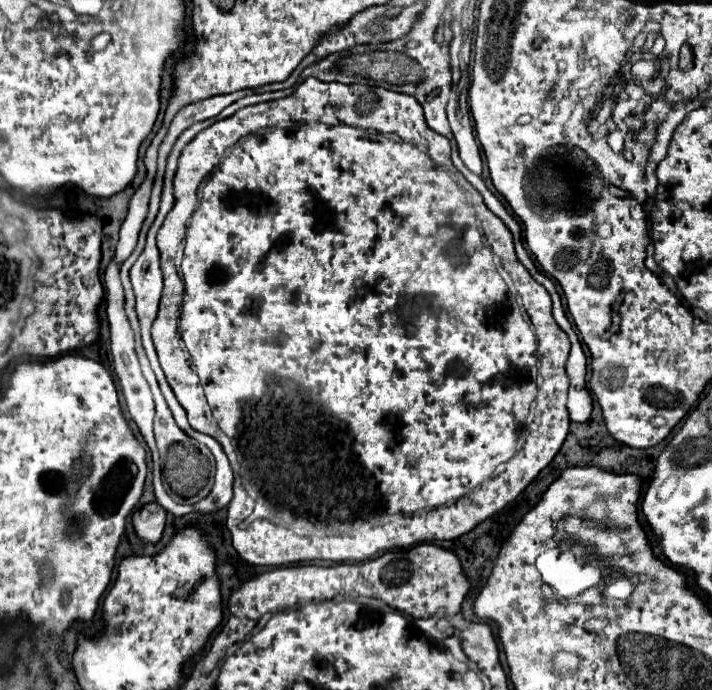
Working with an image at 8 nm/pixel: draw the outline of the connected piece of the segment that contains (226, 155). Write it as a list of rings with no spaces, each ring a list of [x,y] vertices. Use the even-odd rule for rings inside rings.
[[[308,78],[308,80],[304,80],[304,82],[302,82],[302,84],[300,84],[300,86],[298,86],[298,88],[296,88],[296,90],[294,90],[294,94],[292,94],[292,96],[286,96],[286,98],[280,98],[280,100],[274,100],[274,102],[264,102],[264,104],[256,104],[256,106],[246,106],[246,108],[242,108],[242,110],[238,110],[238,112],[236,112],[236,114],[234,114],[234,116],[230,116],[230,118],[226,118],[226,120],[222,120],[222,122],[216,122],[216,124],[212,124],[212,126],[210,126],[210,128],[206,128],[206,130],[204,130],[204,132],[200,132],[200,134],[198,134],[198,136],[196,136],[196,138],[194,138],[194,140],[192,140],[192,142],[190,142],[190,144],[186,144],[186,148],[184,148],[184,150],[182,150],[182,154],[180,154],[180,158],[178,158],[178,170],[176,170],[176,176],[174,176],[174,198],[176,198],[176,202],[174,202],[174,208],[172,208],[172,210],[170,210],[170,212],[168,212],[168,216],[166,216],[166,220],[164,220],[164,224],[162,224],[162,228],[160,228],[160,232],[158,232],[158,236],[156,236],[156,242],[158,242],[158,248],[160,248],[160,256],[162,256],[162,272],[164,272],[164,292],[162,292],[162,302],[160,302],[160,312],[158,312],[158,318],[156,318],[156,320],[154,320],[154,324],[152,324],[152,340],[154,340],[154,346],[156,346],[156,352],[158,352],[158,360],[160,360],[160,366],[162,366],[162,370],[164,370],[164,374],[166,374],[166,380],[168,380],[168,384],[170,384],[170,388],[172,388],[172,390],[174,390],[174,394],[176,394],[176,398],[178,398],[178,402],[180,402],[180,404],[182,404],[182,406],[184,406],[184,410],[186,410],[186,412],[188,412],[188,422],[190,422],[190,424],[192,424],[192,428],[194,428],[194,430],[200,430],[200,432],[204,432],[204,434],[210,434],[210,436],[212,436],[212,438],[216,438],[216,440],[218,440],[218,442],[220,442],[220,444],[222,444],[222,448],[224,448],[224,450],[226,450],[226,454],[228,454],[228,458],[230,458],[230,464],[232,464],[232,468],[234,468],[234,472],[236,472],[236,482],[234,482],[234,498],[232,498],[232,502],[230,502],[230,504],[228,504],[228,522],[226,522],[226,526],[228,526],[228,530],[230,530],[230,534],[232,534],[232,546],[234,546],[234,548],[236,548],[236,550],[238,550],[238,554],[240,554],[240,556],[242,556],[242,558],[244,558],[244,560],[246,560],[246,562],[250,562],[250,564],[256,564],[256,566],[284,566],[284,564],[296,564],[296,562],[312,562],[312,561],[317,561],[317,560],[324,560],[324,561],[331,561],[331,562],[335,562],[335,563],[340,563],[340,562],[362,562],[362,560],[368,560],[368,558],[374,558],[374,556],[376,556],[376,552],[384,552],[384,550],[390,550],[390,548],[410,548],[410,546],[414,546],[414,544],[420,544],[420,542],[436,542],[436,540],[454,540],[454,538],[458,538],[458,536],[462,536],[462,534],[466,534],[466,532],[470,532],[470,530],[472,530],[472,528],[474,528],[474,526],[478,526],[478,524],[480,524],[480,522],[484,522],[484,520],[486,520],[486,518],[490,518],[490,516],[494,516],[494,514],[496,514],[496,512],[500,512],[500,510],[502,510],[502,508],[504,508],[504,506],[506,506],[506,504],[510,504],[510,502],[512,502],[512,500],[516,500],[516,496],[518,496],[518,494],[522,494],[522,488],[526,488],[526,486],[528,486],[528,484],[530,484],[530,482],[532,482],[532,480],[534,480],[534,478],[536,478],[536,476],[538,476],[538,474],[540,474],[540,470],[542,470],[542,468],[546,468],[546,466],[548,466],[548,464],[550,464],[550,462],[552,462],[552,458],[554,458],[554,456],[556,456],[556,454],[558,454],[558,450],[560,450],[560,446],[562,446],[562,444],[564,444],[564,440],[566,440],[566,436],[568,436],[568,426],[570,426],[570,418],[568,418],[568,408],[566,408],[566,394],[568,394],[568,374],[566,374],[566,360],[568,360],[568,354],[570,354],[570,340],[568,340],[568,336],[566,336],[566,334],[564,334],[564,330],[562,330],[562,328],[560,328],[560,326],[558,326],[558,324],[556,324],[556,320],[554,320],[554,316],[552,316],[552,300],[550,300],[550,296],[548,296],[548,292],[546,292],[546,288],[544,288],[544,286],[542,286],[542,284],[538,284],[538,282],[536,282],[536,280],[532,280],[532,276],[530,276],[530,272],[528,272],[528,270],[524,270],[524,266],[522,266],[522,264],[520,264],[520,262],[518,262],[518,260],[516,260],[516,252],[514,252],[514,244],[512,244],[512,234],[510,234],[510,232],[508,232],[508,228],[506,228],[506,224],[504,224],[504,222],[502,222],[502,220],[500,220],[500,218],[498,218],[498,216],[492,216],[492,212],[491,212],[491,211],[490,211],[490,210],[489,210],[489,209],[488,209],[488,208],[487,208],[487,206],[486,206],[486,205],[485,205],[485,203],[484,203],[484,200],[482,200],[482,196],[480,196],[480,193],[479,193],[479,192],[476,192],[476,191],[477,191],[477,190],[476,190],[476,189],[475,189],[475,188],[474,188],[474,187],[473,187],[473,186],[472,186],[472,185],[471,185],[471,184],[470,184],[470,183],[469,183],[469,182],[468,182],[468,181],[467,181],[467,180],[464,180],[464,176],[463,176],[463,175],[462,175],[462,174],[461,174],[461,173],[460,173],[460,172],[456,172],[456,166],[452,166],[452,160],[451,160],[451,158],[450,158],[450,154],[451,154],[451,145],[450,145],[450,142],[448,142],[448,138],[446,138],[446,136],[440,136],[440,134],[438,134],[438,132],[432,132],[432,128],[428,128],[428,124],[426,124],[426,118],[424,118],[424,110],[422,110],[422,106],[420,106],[420,104],[418,104],[418,102],[416,102],[416,100],[414,100],[414,98],[412,98],[412,96],[408,96],[408,94],[398,94],[398,92],[392,92],[392,90],[386,90],[386,88],[380,88],[380,86],[366,86],[366,84],[340,84],[340,82],[330,82],[330,84],[328,84],[328,82],[320,82],[320,80],[316,80],[316,78]],[[326,106],[332,106],[332,108],[336,108],[336,112],[340,112],[340,120],[344,120],[344,124],[336,124],[336,126],[328,126],[328,124],[322,124],[322,122],[300,122],[300,120],[304,120],[304,116],[320,116],[320,108],[326,108]],[[282,120],[296,120],[296,122],[300,122],[300,124],[292,124],[292,126],[290,126],[290,128],[268,128],[268,126],[272,126],[272,124],[278,124],[278,122],[282,122]],[[218,426],[220,426],[220,428],[222,428],[222,430],[224,430],[224,432],[226,432],[226,434],[228,434],[228,436],[230,436],[230,438],[234,438],[234,440],[236,440],[236,444],[238,444],[238,448],[240,448],[240,452],[242,452],[242,456],[244,456],[244,462],[246,462],[246,468],[248,468],[248,470],[250,470],[250,474],[252,474],[252,478],[254,478],[254,482],[256,482],[256,484],[258,484],[258,488],[260,488],[260,490],[262,490],[262,492],[266,492],[266,494],[272,494],[272,496],[278,496],[278,498],[282,498],[282,496],[284,496],[284,500],[278,500],[278,502],[280,502],[280,504],[282,504],[282,506],[284,506],[284,508],[288,508],[288,510],[286,510],[286,509],[282,509],[282,508],[277,508],[277,506],[273,506],[273,505],[272,505],[272,504],[271,504],[271,503],[270,503],[270,502],[269,502],[269,501],[268,501],[268,500],[266,500],[266,499],[265,499],[265,498],[263,498],[263,499],[262,499],[262,501],[260,501],[260,499],[257,499],[257,498],[256,498],[256,496],[254,496],[254,492],[253,492],[253,490],[254,490],[254,487],[253,487],[253,488],[252,488],[252,489],[250,489],[250,488],[247,488],[247,489],[246,489],[246,488],[245,488],[245,487],[243,487],[243,484],[242,484],[242,480],[241,480],[241,478],[240,478],[240,462],[238,462],[238,458],[236,458],[236,450],[234,450],[234,444],[232,444],[232,440],[230,440],[230,438],[228,438],[228,436],[224,436],[224,432],[220,432],[220,428],[218,428]],[[302,488],[304,488],[304,494],[306,494],[306,488],[312,488],[312,490],[314,490],[314,500],[308,500],[308,496],[302,496]],[[370,506],[382,506],[382,510],[384,510],[384,511],[383,511],[383,512],[382,512],[382,513],[381,513],[381,515],[379,515],[379,514],[377,514],[377,515],[374,515],[374,516],[371,516],[371,517],[370,517],[370,518],[367,518],[367,519],[366,519],[366,516],[368,516],[368,510],[370,510]],[[332,508],[336,508],[336,510],[346,510],[346,512],[344,512],[344,514],[346,514],[346,518],[344,518],[344,516],[342,516],[342,522],[340,522],[340,521],[337,521],[337,520],[336,520],[336,510],[332,510]]]

